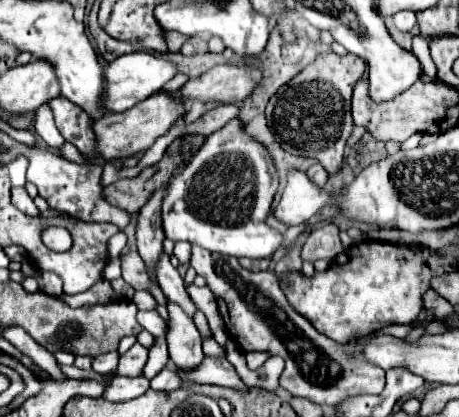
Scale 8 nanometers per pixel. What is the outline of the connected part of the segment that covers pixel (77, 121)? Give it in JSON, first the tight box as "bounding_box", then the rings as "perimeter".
{"bounding_box":[50,97,98,159],"perimeter":[[[56,97],[50,101],[50,107],[54,111],[54,121],[58,131],[62,133],[62,137],[66,141],[70,141],[72,145],[78,147],[78,151],[82,155],[86,155],[88,159],[98,159],[92,151],[94,151],[94,131],[92,131],[92,117],[76,103],[64,99],[64,97]]]}

